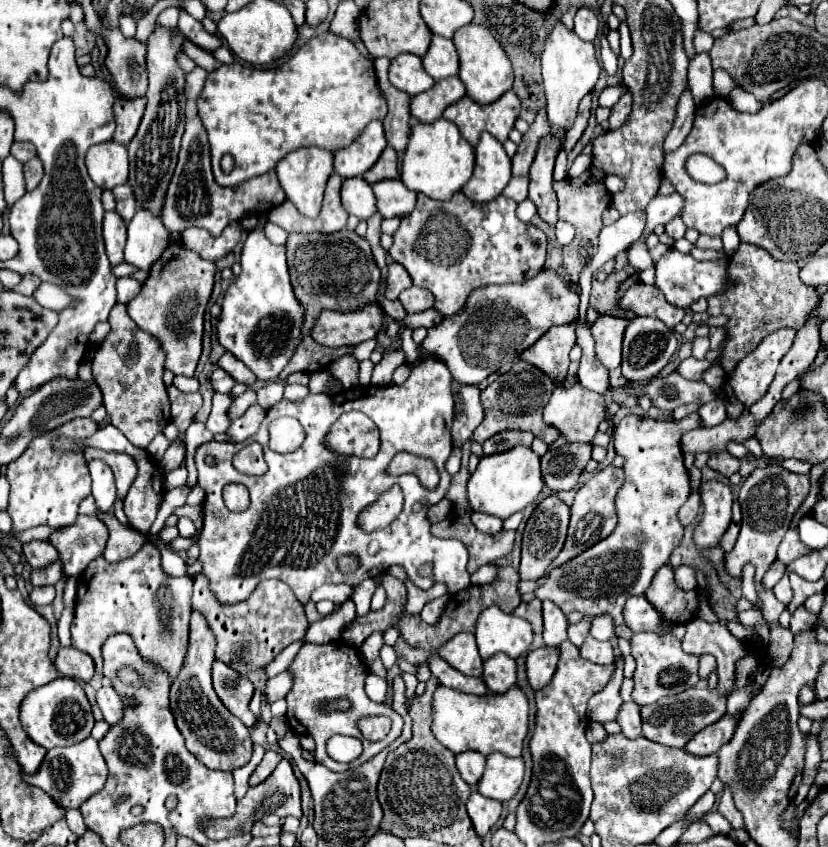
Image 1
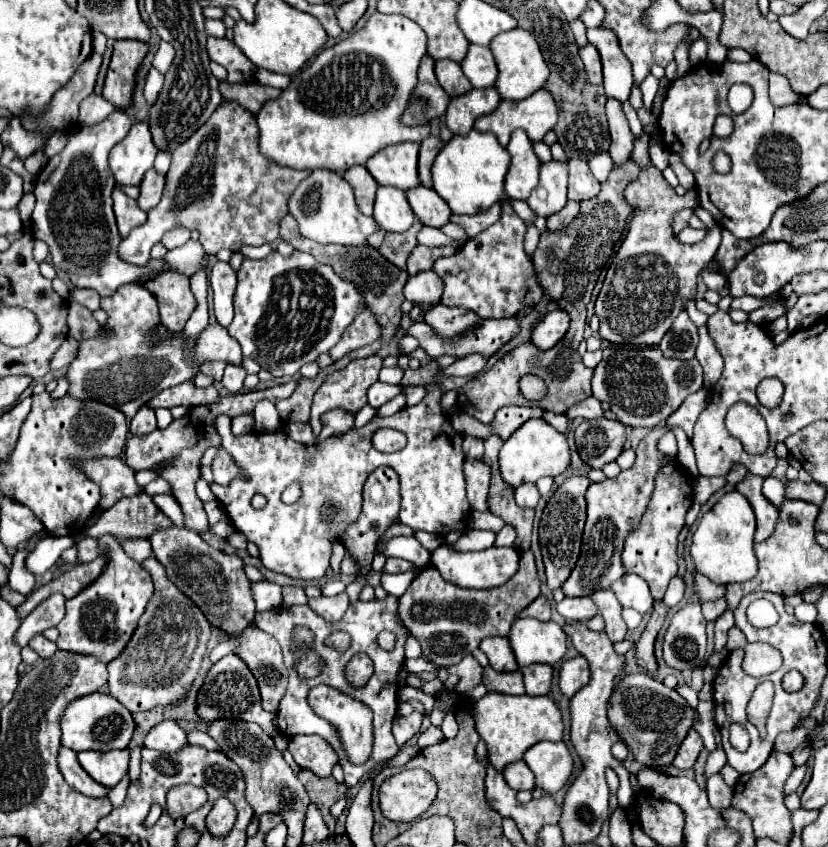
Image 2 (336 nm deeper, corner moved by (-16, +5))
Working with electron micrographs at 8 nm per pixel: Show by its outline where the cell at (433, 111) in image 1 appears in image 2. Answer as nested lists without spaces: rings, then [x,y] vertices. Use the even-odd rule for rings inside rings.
[[[494,87],[472,89],[464,95],[452,97],[446,111],[446,125],[454,135],[466,135],[472,131],[474,121],[496,111],[500,101],[502,97]]]

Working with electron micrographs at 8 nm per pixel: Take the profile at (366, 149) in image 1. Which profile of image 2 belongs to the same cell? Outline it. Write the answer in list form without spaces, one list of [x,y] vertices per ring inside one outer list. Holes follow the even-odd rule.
[[[418,143],[390,145],[368,159],[366,169],[380,183],[396,189],[414,189],[420,185],[418,177]]]

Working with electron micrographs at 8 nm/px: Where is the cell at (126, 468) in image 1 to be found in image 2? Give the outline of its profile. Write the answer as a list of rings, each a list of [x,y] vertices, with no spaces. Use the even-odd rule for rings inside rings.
[[[146,559],[142,567],[152,575],[156,591],[124,653],[108,665],[110,695],[130,713],[176,703],[194,681],[210,639],[210,623],[204,613],[182,591],[178,591],[178,587],[166,577],[164,567],[156,559]]]

